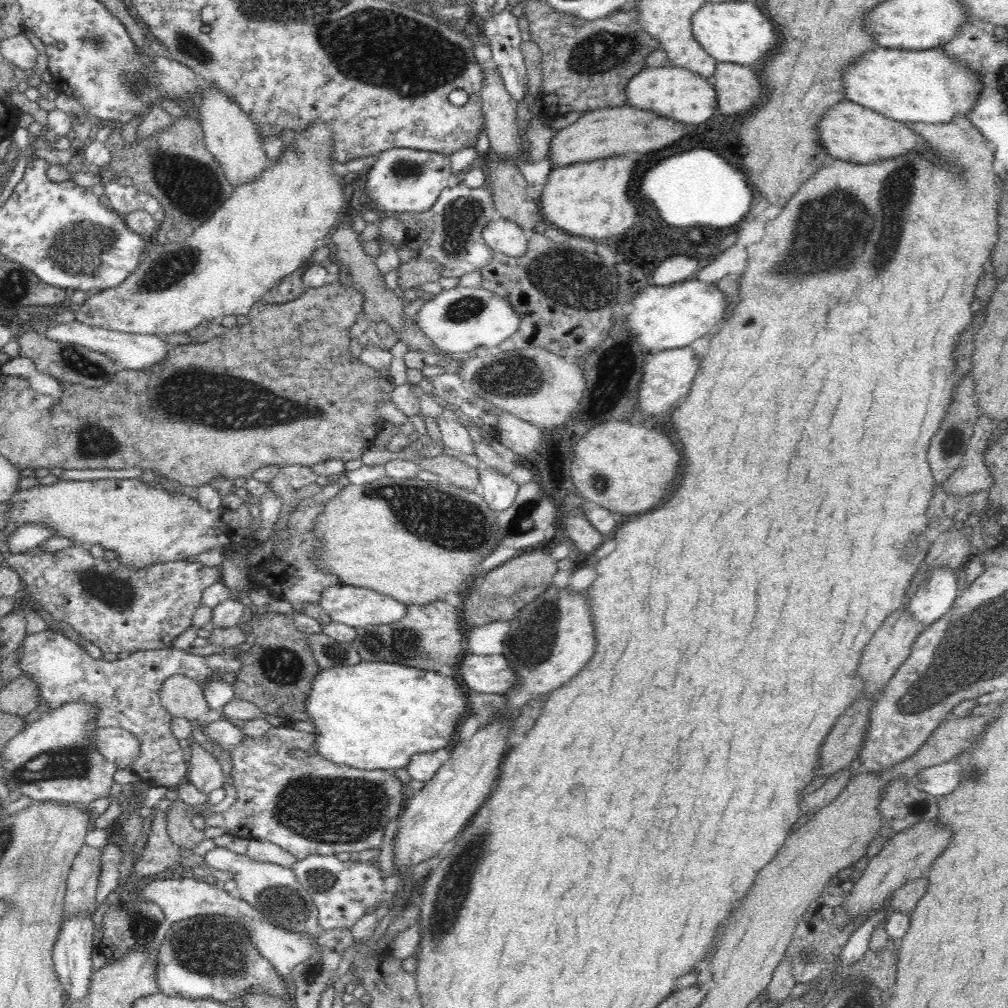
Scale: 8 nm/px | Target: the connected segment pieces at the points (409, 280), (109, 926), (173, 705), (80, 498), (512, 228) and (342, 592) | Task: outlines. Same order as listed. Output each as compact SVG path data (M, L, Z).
M414 258L408 263L400 264L397 284L405 291L407 288L419 288L425 282L437 282L441 276L441 264L435 260Z
M121 904L110 906L104 915L104 931L99 947L108 962L118 962L128 953L128 949L137 944L132 929L132 916Z
M175 675L162 684L159 692L164 708L173 717L187 718L191 722L204 720L211 706L204 696L202 684L188 676Z
M159 476L159 480L155 481L155 486L146 485L146 483L142 482L140 478L129 480L94 480L92 482L90 480L78 480L77 482L58 482L58 484L52 484L52 486L38 485L25 490L20 489L16 491L15 495L12 495L12 498L6 501L6 504L8 504L8 506L11 504L11 509L8 513L8 520L9 522L12 522L12 524L18 524L18 526L26 524L41 525L44 528L48 528L49 526L49 528L54 528L54 535L56 535L56 537L68 538L71 541L74 541L75 546L87 546L88 548L91 548L94 545L100 545L105 550L111 550L118 553L119 561L128 570L140 570L140 568L150 566L150 564L186 560L188 556L200 555L203 552L216 548L222 548L225 555L224 558L228 558L230 555L244 553L247 560L248 554L253 552L258 546L262 545L257 540L257 531L260 530L260 524L258 524L258 526L251 526L248 503L243 502L236 509L226 509L221 507L213 511L204 510L197 501L196 493L193 496L190 496L187 494L187 489L184 488L184 486L176 485L176 482L172 482L170 479L166 479L162 476Z
M502 216L486 223L482 231L486 246L495 253L504 253L512 258L522 256L527 251L529 233L515 222Z
M332 585L325 588L320 595L319 604L330 616L331 620L354 628L366 625L392 624L404 618L407 605L391 596L370 588L352 585Z

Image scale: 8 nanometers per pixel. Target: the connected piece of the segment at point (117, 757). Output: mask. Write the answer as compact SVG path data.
M98 727L91 740L97 751L116 763L118 769L128 769L140 754L139 738L122 728Z

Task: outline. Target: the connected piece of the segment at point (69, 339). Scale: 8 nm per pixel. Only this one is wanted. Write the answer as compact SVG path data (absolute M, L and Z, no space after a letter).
M71 321L56 325L49 325L45 334L50 340L69 344L80 344L90 350L101 352L111 358L116 365L124 369L140 370L155 367L170 350L171 344L164 342L158 335L123 333L102 327L94 327L80 321Z

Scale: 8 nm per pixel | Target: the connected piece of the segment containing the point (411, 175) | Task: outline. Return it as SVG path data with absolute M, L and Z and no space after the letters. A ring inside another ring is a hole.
M389 148L380 153L378 160L368 170L366 176L365 190L368 194L369 207L375 207L382 213L395 214L397 212L424 212L432 208L438 201L440 193L448 188L448 180L452 176L449 156L439 152L430 152L412 148Z

